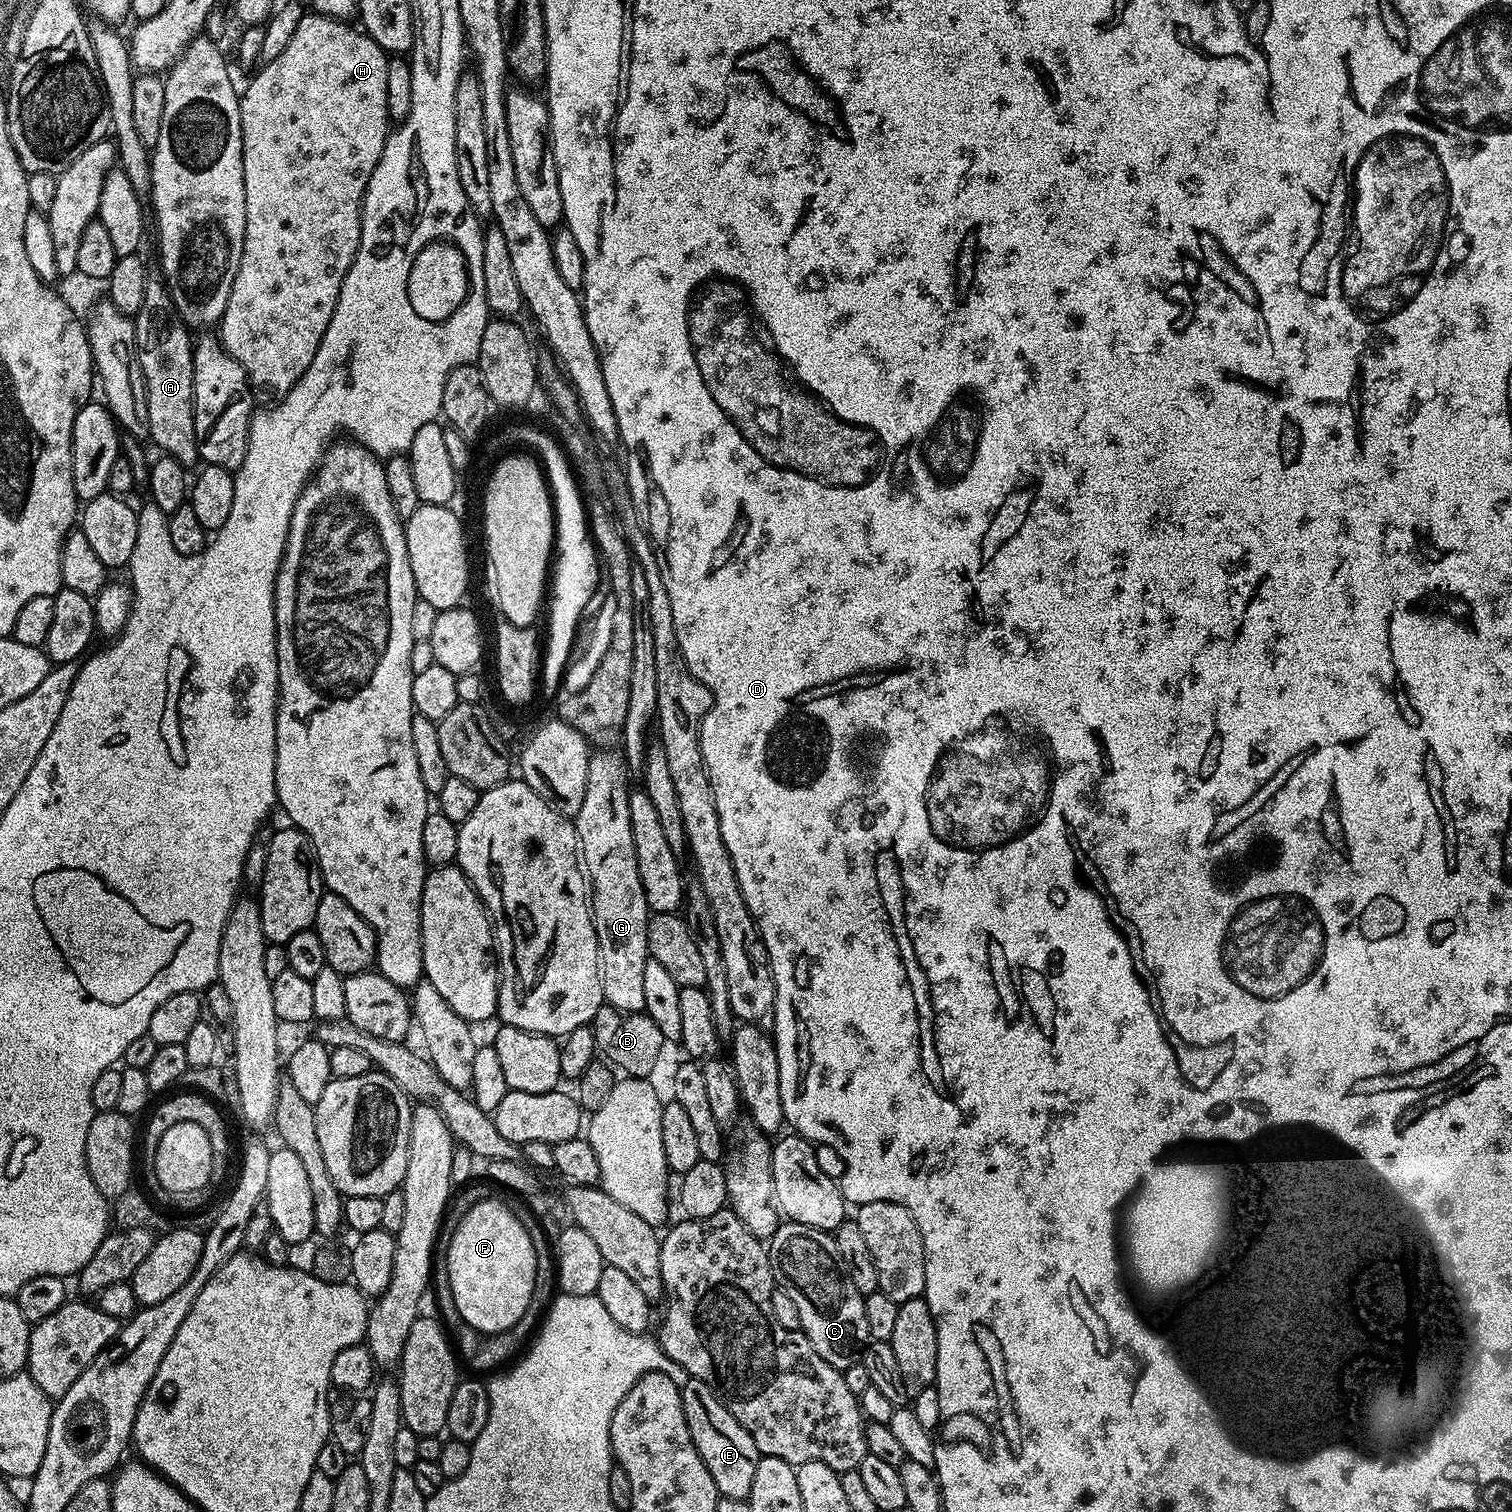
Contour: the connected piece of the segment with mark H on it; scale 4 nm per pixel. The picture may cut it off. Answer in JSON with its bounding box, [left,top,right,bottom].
[218,14,390,398]

